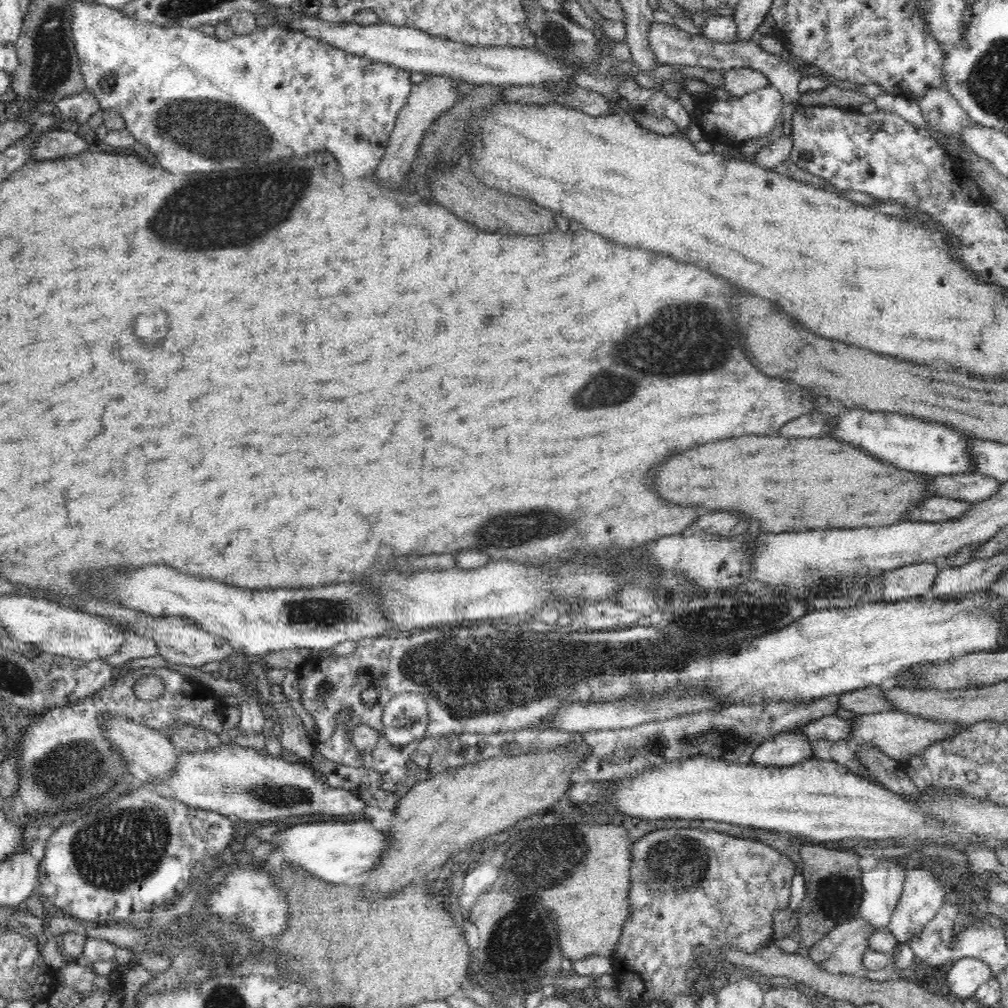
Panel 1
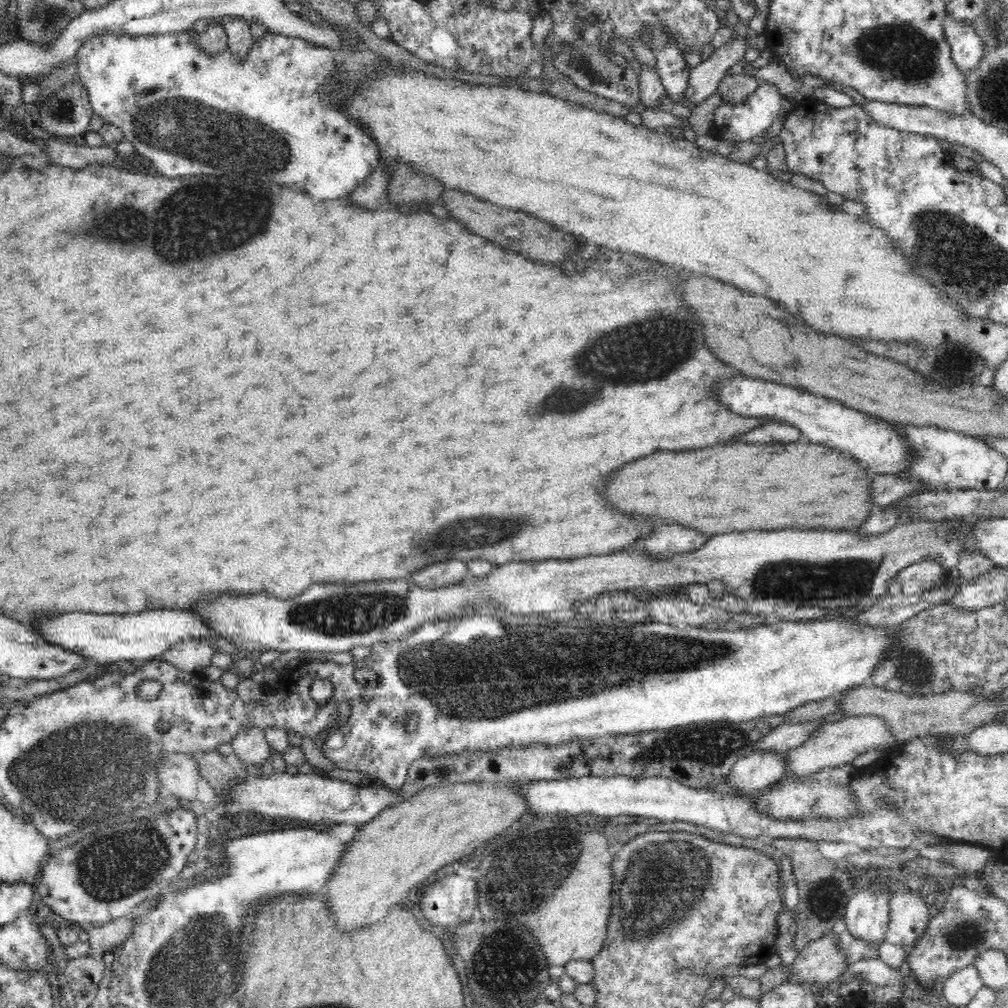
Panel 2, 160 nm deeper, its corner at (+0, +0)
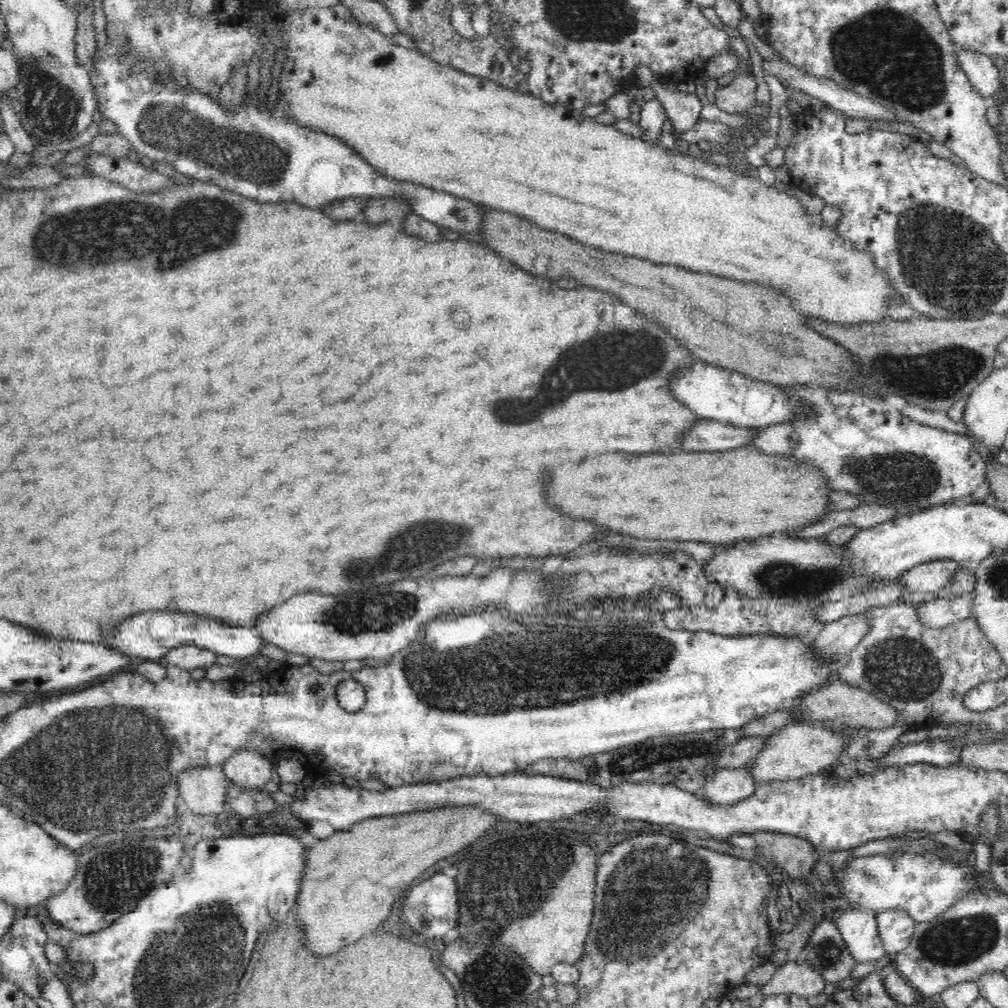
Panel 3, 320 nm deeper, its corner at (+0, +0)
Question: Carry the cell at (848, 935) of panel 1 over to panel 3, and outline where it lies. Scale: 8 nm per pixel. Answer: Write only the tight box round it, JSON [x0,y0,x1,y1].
[760,961,824,999]

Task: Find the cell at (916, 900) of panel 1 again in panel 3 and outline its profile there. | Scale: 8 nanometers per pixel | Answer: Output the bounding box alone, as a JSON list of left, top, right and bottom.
[876,909,915,957]

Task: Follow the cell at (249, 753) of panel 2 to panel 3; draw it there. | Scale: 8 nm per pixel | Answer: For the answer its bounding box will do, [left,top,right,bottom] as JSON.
[223,751,272,791]

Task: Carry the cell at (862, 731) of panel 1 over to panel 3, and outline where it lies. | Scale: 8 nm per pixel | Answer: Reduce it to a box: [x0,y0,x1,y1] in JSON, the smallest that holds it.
[744,722,848,788]

